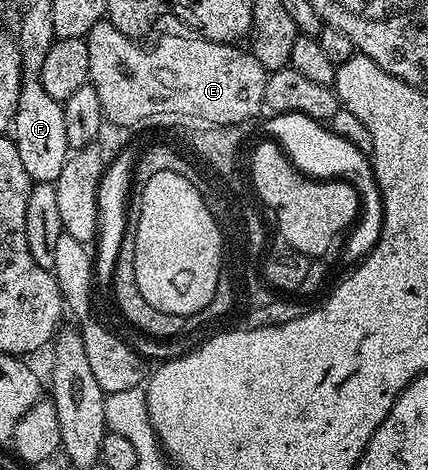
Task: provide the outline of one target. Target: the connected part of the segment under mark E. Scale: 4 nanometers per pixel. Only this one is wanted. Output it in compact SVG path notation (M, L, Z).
M102 20L100 22L97 22L95 24L95 28L91 28L91 32L85 35L84 40L87 44L87 52L89 53L89 82L95 88L95 92L99 92L99 104L101 105L102 115L104 115L105 118L107 118L110 115L113 115L113 118L116 118L119 122L130 122L132 127L136 127L138 124L141 124L141 122L148 123L150 120L153 120L153 110L173 110L174 112L183 112L185 114L186 119L189 120L200 120L202 123L209 123L213 126L229 125L232 127L236 127L238 125L237 122L245 122L248 120L248 118L255 117L257 113L262 113L263 107L265 105L265 79L267 77L267 72L259 64L259 60L255 60L255 56L252 54L252 52L250 52L248 49L240 50L240 45L237 44L230 44L227 42L212 42L210 38L202 38L200 36L189 37L193 38L184 38L184 36L181 34L176 34L176 32L170 32L164 36L158 37L156 41L154 41L157 42L154 44L154 46L145 46L149 44L142 44L140 41L129 38L127 34L119 32L119 28L115 28L112 22L108 20Z

